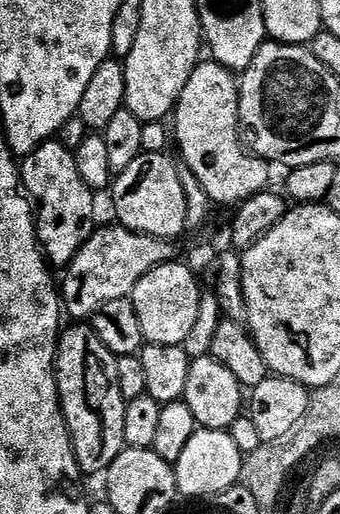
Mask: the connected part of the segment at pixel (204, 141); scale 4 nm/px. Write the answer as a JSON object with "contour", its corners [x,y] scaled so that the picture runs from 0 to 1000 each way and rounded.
{"contour":[[[588,119],[568,134],[509,218],[509,270],[524,300],[591,352],[624,397],[706,399],[762,374],[782,374],[800,319],[732,298],[703,245],[703,161],[674,134],[629,119]]]}

